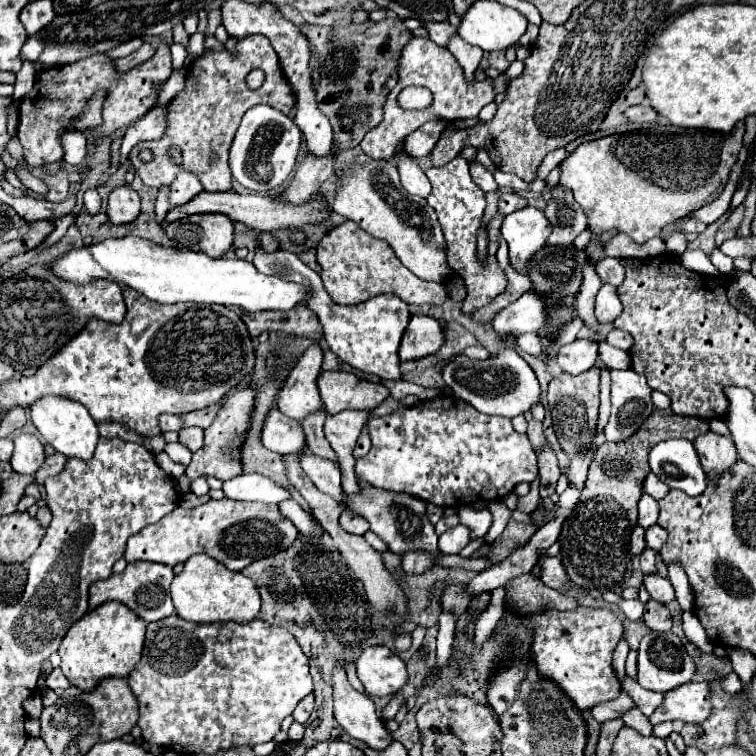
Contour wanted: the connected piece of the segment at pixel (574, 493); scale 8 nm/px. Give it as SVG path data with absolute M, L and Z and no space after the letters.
M569 483L567 489L561 494L559 505L561 507L571 507L569 510L573 510L573 508L579 501L579 497L580 492L578 491L578 489L574 488L574 486Z

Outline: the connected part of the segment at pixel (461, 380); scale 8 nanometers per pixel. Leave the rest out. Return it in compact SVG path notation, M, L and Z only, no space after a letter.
M508 348L496 356L490 356L488 360L468 360L458 356L454 362L444 366L442 378L446 386L454 390L456 398L472 404L478 412L488 416L516 418L530 412L540 402L540 384L536 374L514 350Z

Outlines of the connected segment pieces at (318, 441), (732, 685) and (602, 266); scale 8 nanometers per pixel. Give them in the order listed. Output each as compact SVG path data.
M322 410L322 412L316 412L316 414L308 416L302 422L302 428L306 432L306 442L308 442L308 448L310 448L312 454L338 462L336 452L330 448L326 436L324 436L324 418L326 418L326 412Z
M732 672L728 678L722 680L722 688L728 692L728 694L738 694L742 690L742 682L740 678L736 678L736 674Z
M602 258L594 264L594 270L602 282L608 282L612 286L620 286L624 280L624 266L620 258Z

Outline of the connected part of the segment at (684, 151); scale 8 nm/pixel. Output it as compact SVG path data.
M668 122L612 134L580 144L562 162L560 184L574 192L594 238L618 228L642 244L666 224L720 196L742 148L742 136L744 122L738 122L730 134L674 128Z

